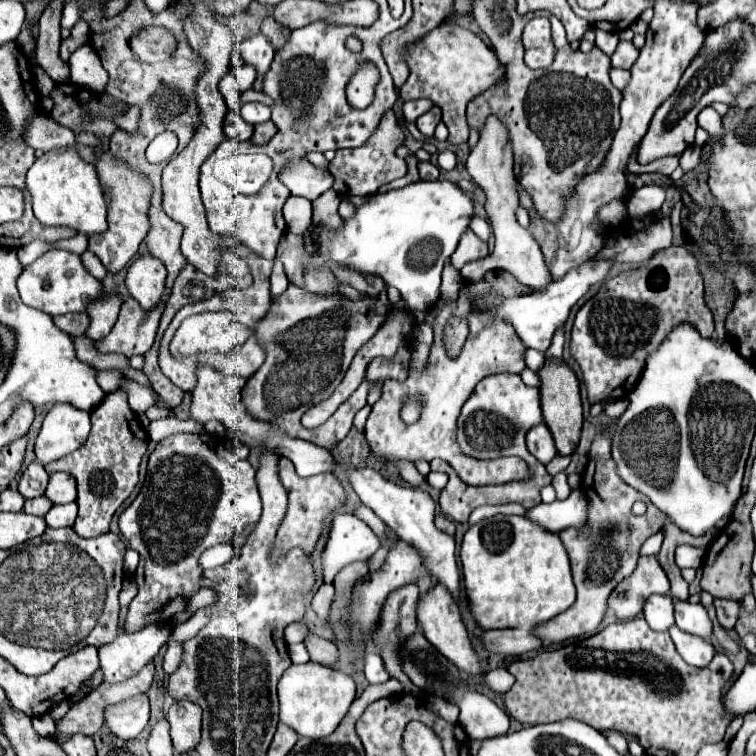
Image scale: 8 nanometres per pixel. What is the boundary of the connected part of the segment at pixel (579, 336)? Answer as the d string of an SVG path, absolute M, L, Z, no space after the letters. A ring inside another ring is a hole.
M685 247L661 249L651 257L649 265L607 279L601 285L599 293L593 295L577 311L571 331L571 357L581 367L589 403L601 403L607 399L625 399L635 387L645 367L647 353L653 351L667 337L673 325L679 325L683 321L693 323L703 337L713 335L713 315L703 299L703 279L697 269L697 259Z

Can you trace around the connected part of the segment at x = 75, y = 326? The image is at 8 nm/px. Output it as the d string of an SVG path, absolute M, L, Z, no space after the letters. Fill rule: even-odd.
M87 313L59 315L59 317L53 317L53 323L65 333L83 333L89 325L89 317L87 317Z

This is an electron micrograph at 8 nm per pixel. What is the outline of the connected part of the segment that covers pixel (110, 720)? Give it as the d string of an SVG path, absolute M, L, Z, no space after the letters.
M145 695L121 701L105 709L105 725L121 739L135 739L149 721L149 701Z

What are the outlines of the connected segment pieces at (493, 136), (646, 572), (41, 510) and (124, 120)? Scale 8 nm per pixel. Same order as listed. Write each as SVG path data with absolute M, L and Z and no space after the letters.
M489 117L485 121L479 143L471 149L471 155L465 163L465 167L467 167L467 173L471 175L471 181L485 193L485 211L487 211L487 217L489 217L489 223L493 229L495 249L485 259L467 263L461 269L461 277L465 281L481 281L481 275L485 275L487 271L505 269L505 271L513 273L521 283L525 283L527 287L531 287L535 291L549 285L551 275L543 261L543 253L541 253L537 241L515 219L515 211L519 207L519 193L517 193L517 179L513 173L513 153L511 153L507 129L497 117L495 119Z
M655 555L639 557L635 571L625 577L609 595L607 605L613 609L615 617L621 621L629 621L643 611L649 595L669 593L669 579L661 569Z
M43 495L43 497L35 497L35 499L27 499L25 501L25 513L29 515L39 515L39 517L45 517L47 511L51 509L51 501Z
M131 107L123 117L119 117L119 115L115 115L113 117L113 121L117 123L117 125L123 125L123 129L125 131L133 131L133 129L137 129L137 121L139 121L139 109L137 107Z

